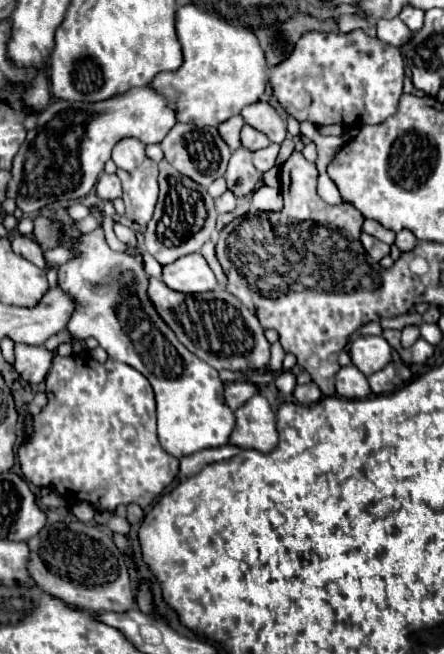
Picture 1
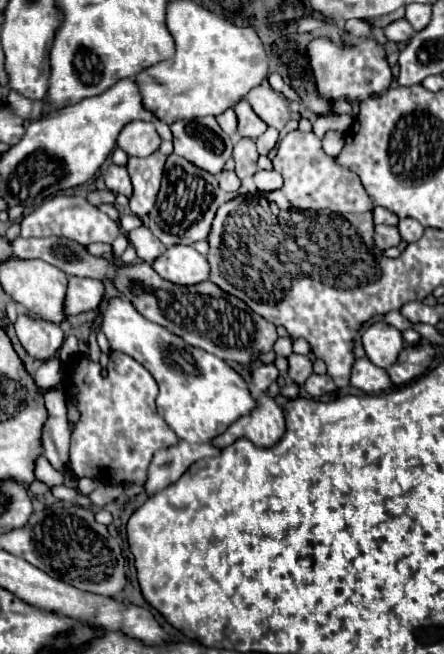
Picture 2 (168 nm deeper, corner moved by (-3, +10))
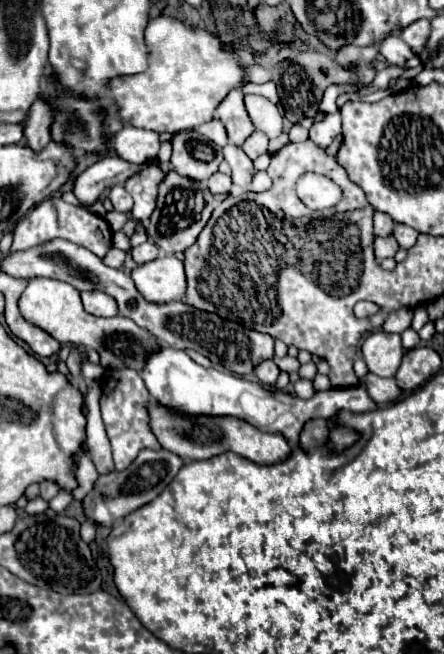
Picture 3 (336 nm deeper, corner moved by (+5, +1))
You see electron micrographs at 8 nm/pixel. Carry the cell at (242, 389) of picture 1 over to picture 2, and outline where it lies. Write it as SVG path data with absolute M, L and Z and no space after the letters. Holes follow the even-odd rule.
M274 363L270 365L258 365L254 371L252 371L252 379L250 379L250 391L254 397L260 397L272 381L276 381L278 377L278 369Z

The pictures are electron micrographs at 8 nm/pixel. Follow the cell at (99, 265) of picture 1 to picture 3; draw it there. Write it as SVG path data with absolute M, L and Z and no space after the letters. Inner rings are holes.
M164 346L164 350L158 350L156 354L148 354L148 362L144 362L144 370L140 370L140 378L144 380L154 402L158 406L164 406L166 410L172 410L172 414L236 416L264 432L282 432L294 444L298 442L298 434L306 420L328 418L328 420L332 420L330 440L334 442L336 450L344 450L358 440L356 432L334 424L336 412L338 410L368 412L368 410L376 408L376 404L368 398L366 390L360 386L330 388L326 392L316 392L310 400L300 400L300 398L284 394L284 392L278 392L278 394L268 392L262 384L248 382L248 380L228 374L228 372L218 372L214 368L206 370L204 366L196 364L186 352L174 350L170 346Z

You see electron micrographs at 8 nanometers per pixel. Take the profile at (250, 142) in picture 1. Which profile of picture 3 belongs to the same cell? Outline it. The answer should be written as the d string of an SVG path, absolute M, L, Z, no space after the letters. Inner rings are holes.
M232 90L216 108L216 118L222 120L222 124L228 130L228 140L236 146L242 146L246 142L246 138L254 132L254 126L248 118L248 112L244 108L242 102L244 94L242 90Z

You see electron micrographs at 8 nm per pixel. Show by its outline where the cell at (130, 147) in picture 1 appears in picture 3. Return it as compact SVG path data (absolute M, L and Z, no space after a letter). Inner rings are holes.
M124 126L118 134L114 134L112 140L112 150L120 158L132 164L154 162L158 156L158 148L160 148L160 140L156 132L134 128L134 126Z

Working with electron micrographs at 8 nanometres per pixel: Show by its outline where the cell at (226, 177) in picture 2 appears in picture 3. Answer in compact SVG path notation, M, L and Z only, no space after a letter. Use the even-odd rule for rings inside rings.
M216 172L216 174L208 180L208 188L210 188L212 194L228 194L228 192L230 192L230 186L232 186L230 176L220 174L220 172Z

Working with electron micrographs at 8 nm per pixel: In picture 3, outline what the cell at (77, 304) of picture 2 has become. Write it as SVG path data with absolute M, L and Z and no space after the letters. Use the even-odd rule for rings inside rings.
M92 290L92 292L80 292L82 296L82 304L84 310L92 316L116 316L118 314L118 306L116 300L100 290Z

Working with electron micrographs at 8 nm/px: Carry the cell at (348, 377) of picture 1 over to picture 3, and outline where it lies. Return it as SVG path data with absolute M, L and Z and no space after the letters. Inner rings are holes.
M370 372L360 378L360 384L366 388L368 396L370 396L378 406L390 404L390 402L398 400L400 394L402 394L400 388L396 386L394 378L380 378L380 376L370 374Z

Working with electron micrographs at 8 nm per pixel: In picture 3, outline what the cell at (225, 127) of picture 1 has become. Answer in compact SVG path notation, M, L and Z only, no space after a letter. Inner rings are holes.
M210 120L210 122L202 124L202 126L198 128L198 132L200 132L202 136L210 138L210 140L212 140L214 144L218 144L218 146L226 146L226 144L228 144L228 140L226 140L226 130L224 130L224 124L222 124L220 120Z

